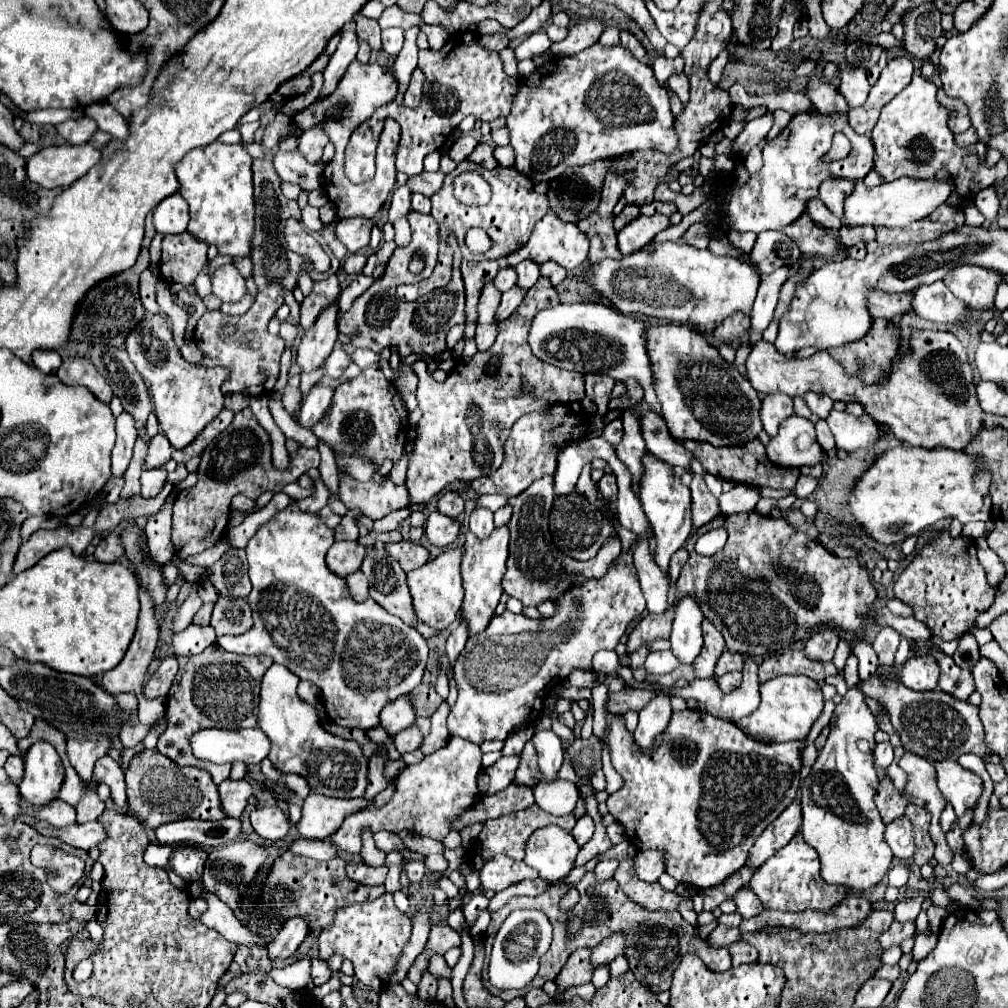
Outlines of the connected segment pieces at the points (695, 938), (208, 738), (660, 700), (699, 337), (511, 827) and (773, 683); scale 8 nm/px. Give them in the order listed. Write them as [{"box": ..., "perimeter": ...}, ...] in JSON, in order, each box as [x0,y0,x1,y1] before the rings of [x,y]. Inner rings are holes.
[{"box":[485,872,731,992],"perimeter":[[[587,872],[577,884],[575,888],[579,890],[581,894],[581,900],[579,904],[569,910],[569,912],[561,912],[559,910],[559,898],[567,894],[569,890],[569,884],[561,882],[561,884],[553,884],[549,886],[547,892],[531,898],[531,896],[515,896],[511,898],[503,908],[499,908],[497,912],[491,914],[491,924],[489,924],[489,930],[485,934],[485,958],[489,958],[489,952],[491,952],[491,942],[493,942],[493,936],[497,934],[501,922],[509,916],[509,912],[513,912],[515,908],[541,908],[551,924],[553,924],[553,942],[551,942],[551,948],[547,950],[547,954],[541,958],[541,968],[537,972],[537,976],[533,978],[533,982],[529,984],[529,988],[541,988],[547,980],[555,980],[555,976],[561,972],[561,968],[565,966],[567,958],[577,950],[577,948],[595,948],[599,942],[603,942],[607,936],[611,936],[613,932],[623,932],[627,934],[633,942],[635,942],[635,950],[629,950],[629,956],[627,960],[631,962],[631,970],[635,972],[637,980],[643,982],[651,992],[663,992],[663,990],[669,990],[671,986],[671,980],[673,980],[673,968],[677,964],[677,960],[683,956],[683,954],[695,954],[699,956],[705,966],[713,972],[725,972],[731,968],[731,956],[729,956],[729,950],[727,948],[711,948],[709,942],[699,936],[697,932],[697,926],[691,926],[687,924],[681,914],[675,916],[675,912],[649,912],[647,908],[641,908],[641,904],[629,900],[615,878],[609,878],[605,882],[597,882],[595,880],[595,874],[593,872]],[[589,888],[593,890],[589,894]],[[569,916],[585,916],[585,924],[583,928],[579,930],[579,934],[573,934],[569,936],[567,932],[567,920]],[[643,934],[643,950],[637,950],[637,944],[639,944],[639,938]]]},{"box":[191,728,269,764],"perimeter":[[[213,728],[193,734],[191,748],[197,758],[205,758],[215,764],[233,764],[235,760],[259,764],[269,754],[269,738],[259,728],[237,732]]]},{"box":[635,684,671,748],"perimeter":[[[659,684],[653,686],[653,692],[657,692],[657,698],[653,698],[641,712],[639,712],[639,724],[635,734],[635,742],[641,748],[651,748],[657,734],[661,734],[671,718],[671,702],[667,690],[663,690]]]},{"box":[645,324,763,448],"perimeter":[[[681,324],[651,326],[645,332],[645,346],[653,368],[653,388],[661,400],[665,424],[675,440],[709,442],[719,448],[719,446],[745,444],[757,438],[757,434],[763,430],[763,424],[759,420],[759,408],[761,408],[759,394],[733,364],[721,358],[717,348],[709,344],[709,340],[701,332],[693,332],[693,328]]]},{"box":[467,804,575,870],"perimeter":[[[533,804],[531,808],[525,808],[521,812],[511,812],[511,814],[505,814],[505,816],[499,816],[499,818],[491,818],[491,820],[485,820],[483,824],[483,830],[477,838],[477,844],[473,844],[473,848],[469,850],[467,854],[467,860],[469,864],[473,864],[477,870],[487,862],[487,858],[495,856],[495,854],[507,854],[515,860],[523,860],[525,856],[525,840],[529,840],[529,836],[537,830],[537,828],[545,828],[545,826],[559,826],[563,830],[573,830],[575,826],[575,816],[573,814],[567,814],[567,816],[553,816],[545,810],[541,810],[537,804]]]},{"box":[737,676,823,742],"perimeter":[[[777,676],[773,680],[761,682],[761,704],[755,712],[741,718],[737,726],[751,738],[761,742],[785,742],[807,738],[813,722],[821,716],[823,694],[817,682],[807,676]]]}]

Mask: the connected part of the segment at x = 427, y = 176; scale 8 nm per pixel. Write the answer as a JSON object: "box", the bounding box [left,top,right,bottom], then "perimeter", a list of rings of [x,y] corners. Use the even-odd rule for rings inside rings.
{"box":[406,171,445,197],"perimeter":[[[423,171],[421,174],[409,178],[406,185],[411,192],[418,192],[427,197],[431,197],[443,186],[445,174],[440,173],[441,171],[437,172]]]}

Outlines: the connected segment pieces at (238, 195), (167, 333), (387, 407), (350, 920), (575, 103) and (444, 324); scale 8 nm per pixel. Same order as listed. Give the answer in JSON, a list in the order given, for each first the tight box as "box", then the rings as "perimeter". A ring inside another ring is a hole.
[{"box":[175,142,255,258],"perimeter":[[[213,142],[189,152],[175,168],[181,184],[179,194],[187,200],[191,210],[189,232],[207,242],[215,244],[219,252],[233,258],[247,256],[251,252],[251,238],[255,230],[255,200],[251,180],[251,156],[241,144]]]},{"box":[125,314,229,448],"perimeter":[[[145,314],[145,320],[129,332],[125,346],[135,368],[149,382],[163,434],[173,448],[185,448],[223,410],[221,384],[229,378],[229,368],[205,368],[187,362],[175,346],[169,318],[163,314]]]},{"box":[313,368,409,464],"perimeter":[[[365,368],[357,378],[335,388],[329,412],[313,426],[313,432],[317,438],[325,440],[337,454],[345,452],[357,456],[355,452],[361,452],[377,464],[381,464],[385,458],[391,458],[395,462],[401,458],[407,444],[407,418],[409,412],[405,410],[397,388],[385,378],[381,370]]]},{"box":[317,892,411,992],"perimeter":[[[385,892],[373,902],[351,904],[351,906],[339,908],[333,924],[325,928],[317,938],[319,958],[329,960],[331,956],[337,954],[337,956],[351,960],[355,966],[355,978],[363,986],[379,992],[389,982],[389,972],[397,964],[397,958],[403,946],[407,944],[409,936],[411,936],[409,918],[395,908],[393,894]]]},{"box":[505,44,677,182],"perimeter":[[[593,44],[579,54],[553,58],[537,68],[531,76],[519,78],[519,88],[513,96],[513,108],[505,120],[511,146],[517,154],[515,168],[529,174],[533,182],[549,182],[565,172],[567,166],[583,166],[633,150],[653,148],[671,154],[677,148],[677,134],[673,128],[667,90],[653,76],[653,68],[639,62],[621,44],[611,48]]]},{"box":[339,212,465,360],"perimeter":[[[411,212],[411,242],[403,248],[397,248],[391,256],[385,276],[375,280],[365,294],[361,294],[353,306],[343,314],[343,320],[339,320],[339,332],[353,336],[351,346],[353,348],[369,348],[373,352],[381,352],[387,346],[395,346],[399,350],[401,360],[415,352],[427,352],[431,358],[439,358],[447,350],[445,336],[455,324],[465,324],[465,288],[461,280],[461,252],[455,242],[455,238],[449,240],[449,244],[455,248],[455,278],[453,284],[449,284],[443,290],[437,290],[425,298],[419,298],[415,302],[403,302],[395,294],[395,288],[399,284],[407,282],[421,282],[429,278],[433,273],[438,259],[439,248],[439,226],[431,216],[423,216],[419,212]],[[413,214],[413,216],[411,216]],[[437,232],[437,234],[435,234]],[[415,250],[421,250],[424,256],[425,270],[421,274],[409,272],[409,260]]]}]

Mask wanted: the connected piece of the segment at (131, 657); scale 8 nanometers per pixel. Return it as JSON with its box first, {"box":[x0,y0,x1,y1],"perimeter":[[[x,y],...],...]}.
{"box":[103,580,159,696],"perimeter":[[[139,580],[139,600],[141,600],[139,624],[129,644],[129,650],[125,652],[125,660],[121,660],[121,664],[113,668],[113,672],[107,672],[103,676],[105,690],[109,690],[115,696],[121,692],[141,694],[143,678],[153,660],[159,624],[153,612],[153,600],[149,600],[149,592],[145,592],[145,586],[141,584],[141,580]]]}

